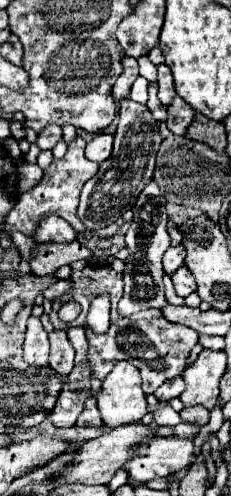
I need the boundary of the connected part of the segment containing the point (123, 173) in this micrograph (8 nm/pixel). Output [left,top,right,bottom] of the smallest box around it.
[78,100,160,230]

